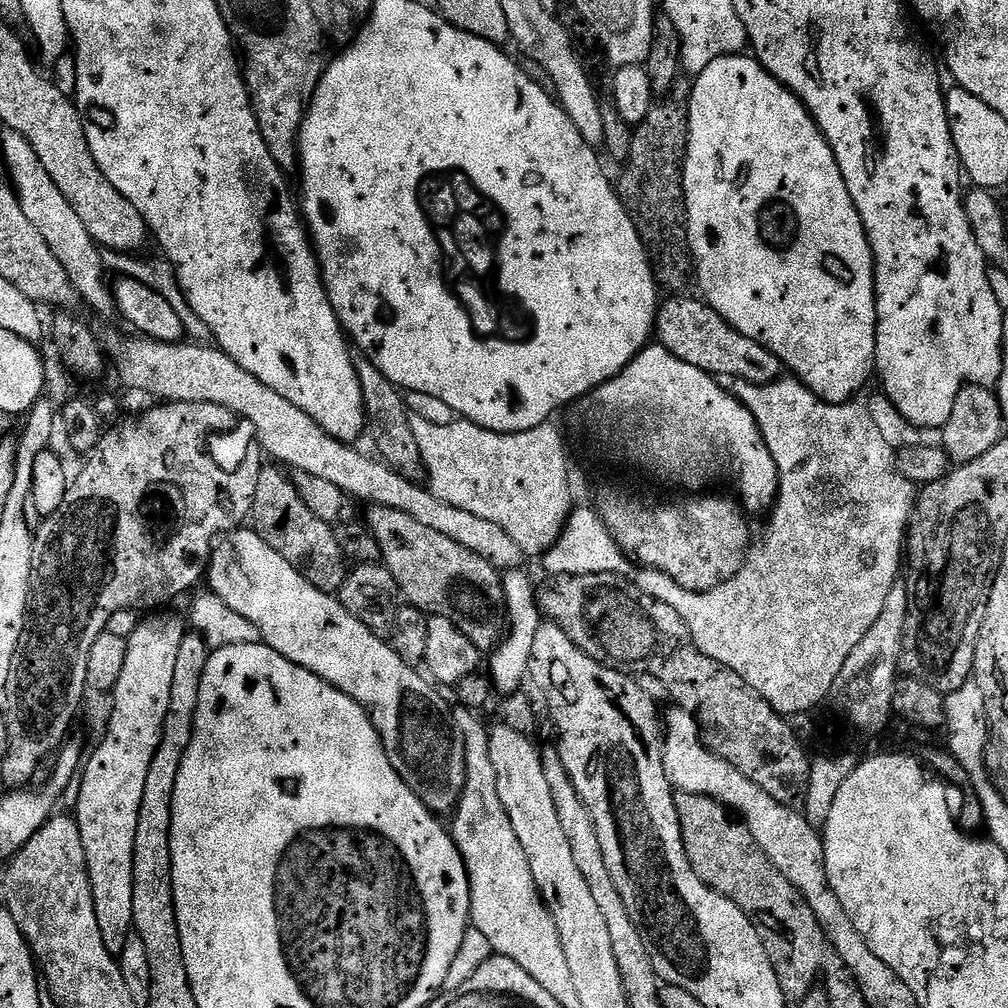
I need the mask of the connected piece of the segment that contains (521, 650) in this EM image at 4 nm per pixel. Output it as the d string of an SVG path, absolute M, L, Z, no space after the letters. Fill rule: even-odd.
M508 570L503 573L504 595L506 603L506 620L510 627L506 635L500 641L498 647L491 653L492 670L490 677L495 691L500 694L521 691L520 684L530 672L532 663L532 651L534 650L534 634L540 628L542 616L538 608L538 592L532 589L532 580L524 573L524 570Z

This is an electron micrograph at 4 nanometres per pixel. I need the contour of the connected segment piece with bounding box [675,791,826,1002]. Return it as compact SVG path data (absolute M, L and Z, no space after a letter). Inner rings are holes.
M677 791L675 797L686 854L698 878L702 878L702 882L718 894L730 898L730 902L734 902L752 919L753 926L766 946L766 954L770 954L770 962L778 974L778 982L785 996L796 1002L803 1000L817 987L816 979L824 968L824 948L826 952L826 937L814 910L810 910L803 894L773 866L755 841L754 834L731 808L720 804L713 796Z

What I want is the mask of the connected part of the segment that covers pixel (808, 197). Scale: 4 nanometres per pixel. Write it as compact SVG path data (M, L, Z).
M737 54L735 56L723 56L718 58L700 72L695 77L692 88L692 96L687 97L688 102L688 157L684 159L684 197L686 198L686 210L688 211L688 247L692 253L695 271L700 272L700 288L703 299L714 311L720 315L726 323L734 326L734 330L738 330L742 334L746 334L746 338L754 338L754 342L758 342L762 346L766 346L766 350L770 350L770 354L774 354L779 358L781 365L785 369L788 368L793 377L805 384L813 394L818 398L822 398L828 404L842 404L853 399L852 396L868 379L873 379L874 369L876 366L876 261L872 259L872 247L868 241L868 235L864 229L862 218L858 214L858 210L854 206L854 198L850 198L850 190L846 190L846 182L842 178L842 170L838 166L838 162L834 158L834 150L830 150L830 146L826 142L826 138L820 132L820 128L814 122L814 118L808 113L808 107L800 101L800 98L793 94L789 88L785 88L783 84L779 84L760 65L759 60L748 54Z

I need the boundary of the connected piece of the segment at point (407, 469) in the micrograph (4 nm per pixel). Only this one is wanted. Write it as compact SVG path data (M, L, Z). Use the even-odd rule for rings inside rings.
M356 354L353 355L352 361L362 386L366 424L370 429L370 436L372 432L373 438L376 439L376 448L380 451L377 452L379 459L408 480L423 481L426 476L424 459L412 425L412 416L405 403L405 393L397 388L394 382L390 382L390 378L386 378L386 374L382 374L382 370L378 370L378 366L374 366L368 356Z

